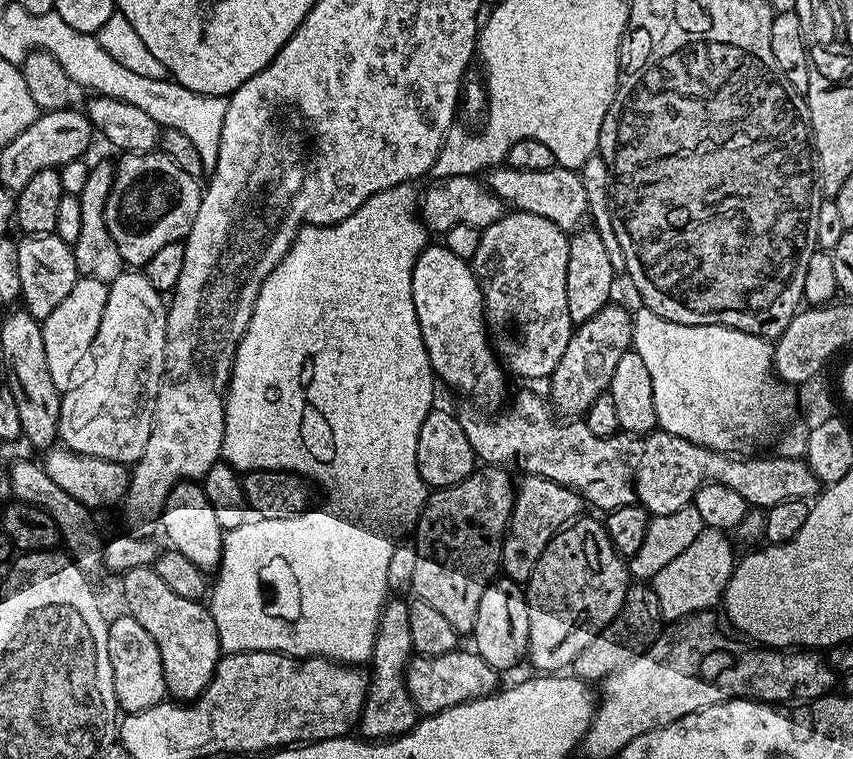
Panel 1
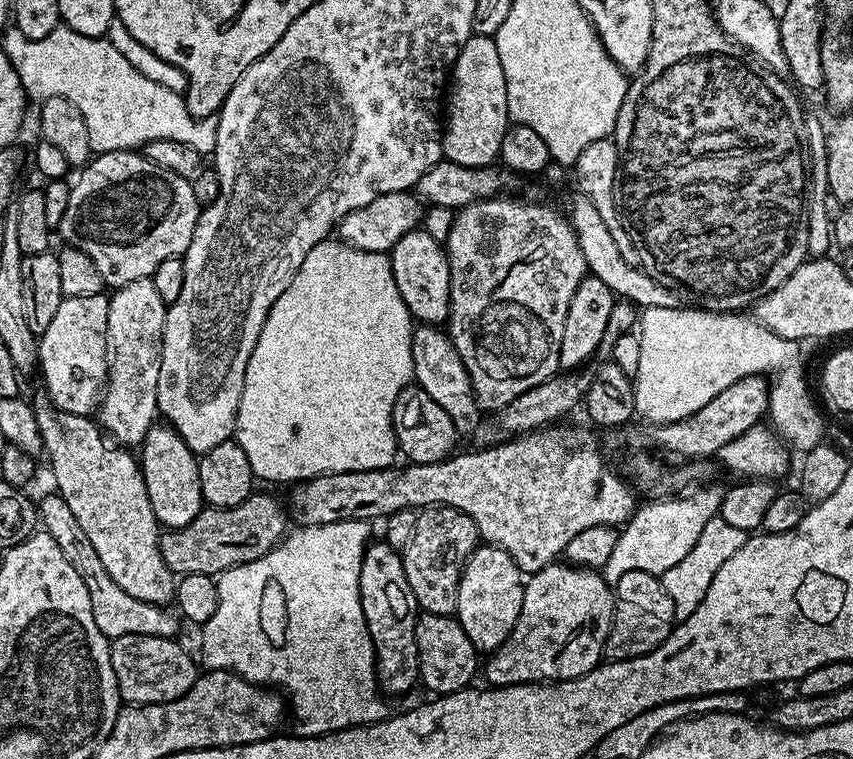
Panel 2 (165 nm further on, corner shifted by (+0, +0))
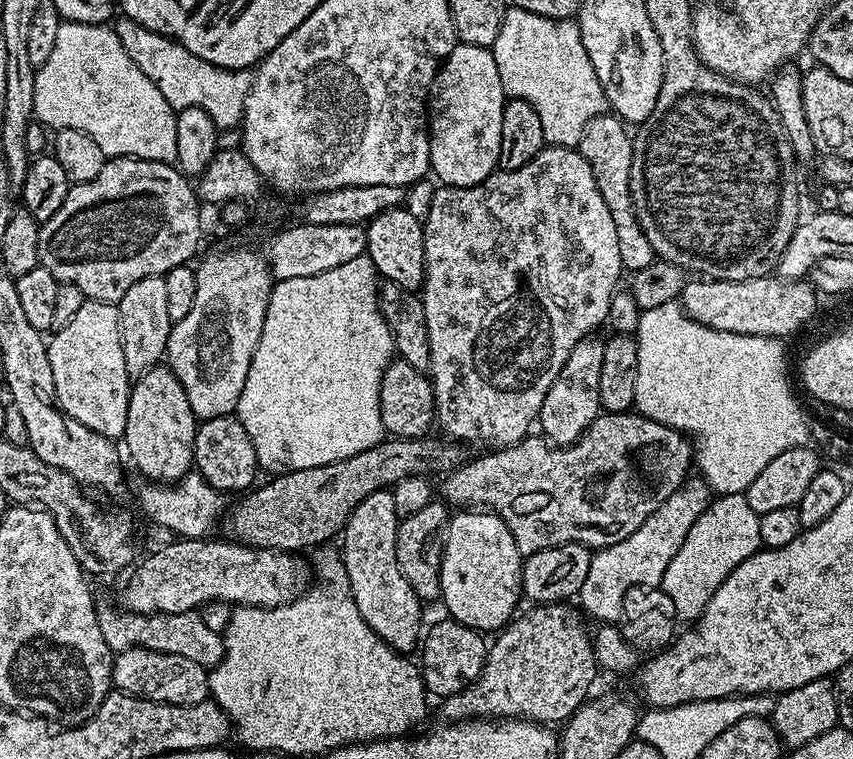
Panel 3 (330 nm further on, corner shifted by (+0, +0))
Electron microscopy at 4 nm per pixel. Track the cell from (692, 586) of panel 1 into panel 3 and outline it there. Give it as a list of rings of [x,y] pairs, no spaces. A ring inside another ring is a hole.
[[[741,494],[717,495],[694,522],[670,566],[666,566],[662,585],[670,602],[674,602],[677,621],[694,622],[724,579],[742,562],[752,559],[753,553],[761,551],[759,520]]]

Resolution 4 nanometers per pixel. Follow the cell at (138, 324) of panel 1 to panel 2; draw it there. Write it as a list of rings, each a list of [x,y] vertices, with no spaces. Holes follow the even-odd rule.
[[[151,279],[130,282],[115,289],[108,302],[108,382],[98,405],[98,423],[121,446],[143,445],[146,434],[157,423],[158,374],[162,370],[164,341],[164,299],[154,290]]]

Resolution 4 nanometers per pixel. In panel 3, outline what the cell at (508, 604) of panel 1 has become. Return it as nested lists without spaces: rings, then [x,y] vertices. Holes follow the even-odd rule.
[[[460,510],[460,512],[451,517],[448,527],[443,535],[444,538],[444,557],[440,560],[440,595],[442,604],[448,607],[447,615],[451,619],[457,620],[460,624],[465,624],[467,628],[475,628],[481,634],[495,633],[497,630],[503,629],[505,625],[513,619],[514,613],[517,611],[516,603],[522,600],[522,585],[520,583],[520,574],[522,571],[522,557],[518,546],[514,542],[514,538],[510,534],[510,530],[506,526],[506,522],[502,522],[500,517],[495,514],[489,514],[484,510]]]

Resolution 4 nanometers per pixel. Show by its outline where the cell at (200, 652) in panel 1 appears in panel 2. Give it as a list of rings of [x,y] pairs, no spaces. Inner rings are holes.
[[[47,395],[34,400],[38,429],[41,430],[43,455],[52,463],[58,494],[70,506],[78,526],[98,550],[106,574],[142,602],[168,606],[176,595],[177,577],[162,562],[162,526],[150,506],[146,482],[135,455],[121,446],[100,427],[95,419],[70,414],[53,406]]]

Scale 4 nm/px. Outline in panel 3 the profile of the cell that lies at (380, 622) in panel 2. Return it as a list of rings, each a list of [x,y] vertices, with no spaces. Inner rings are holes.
[[[391,491],[370,494],[349,513],[342,528],[342,563],[346,566],[352,597],[358,602],[359,619],[368,624],[377,636],[387,636],[387,640],[391,640],[397,648],[406,649],[412,644],[414,635],[422,629],[422,601],[414,594],[398,566],[397,527],[398,517]]]

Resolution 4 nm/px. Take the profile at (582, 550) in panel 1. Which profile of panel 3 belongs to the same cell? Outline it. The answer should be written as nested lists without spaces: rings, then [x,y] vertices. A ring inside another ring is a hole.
[[[553,602],[532,606],[525,616],[517,615],[497,640],[488,644],[488,656],[475,682],[443,704],[445,717],[452,722],[488,717],[562,722],[571,717],[585,703],[584,695],[589,695],[597,679],[598,665],[593,637],[584,629],[579,614],[567,606]]]

